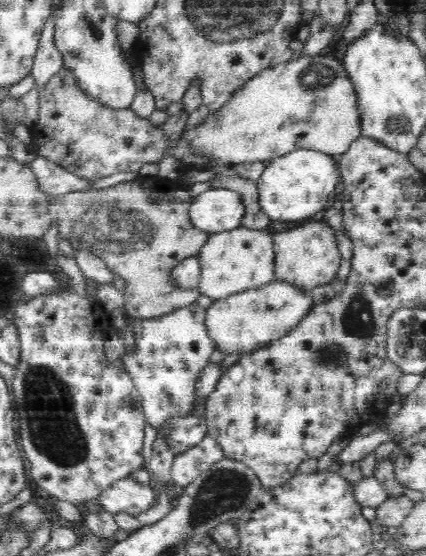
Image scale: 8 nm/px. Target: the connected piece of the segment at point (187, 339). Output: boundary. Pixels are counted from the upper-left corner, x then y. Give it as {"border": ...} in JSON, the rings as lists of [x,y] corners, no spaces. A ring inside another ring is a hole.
{"border":[[[193,304],[190,308],[179,310],[173,315],[165,316],[159,320],[130,320],[137,346],[135,353],[125,354],[121,366],[129,372],[135,383],[138,393],[141,395],[144,419],[153,427],[160,425],[167,417],[189,413],[192,392],[196,376],[209,364],[209,357],[214,348],[207,340],[204,331],[205,311]]]}

